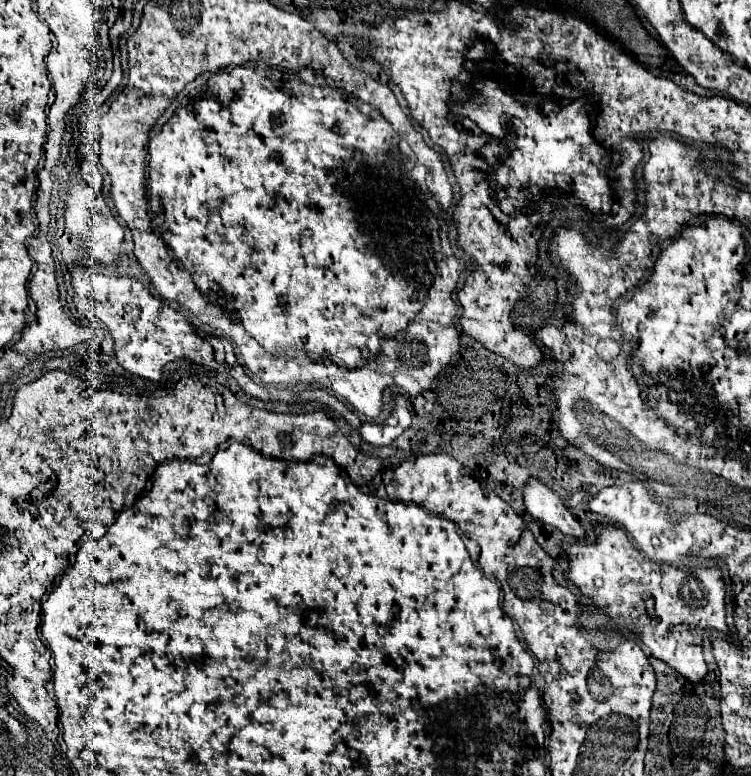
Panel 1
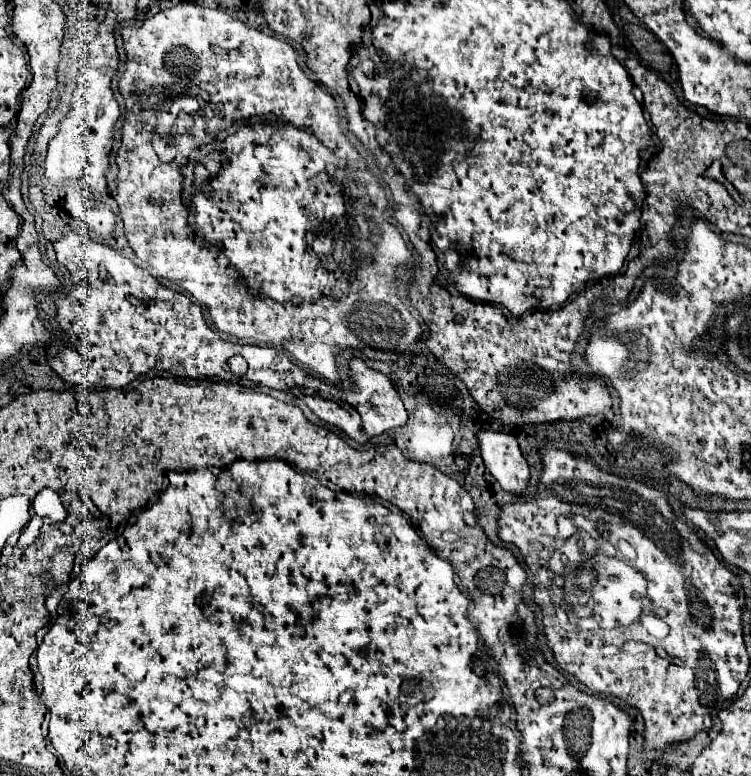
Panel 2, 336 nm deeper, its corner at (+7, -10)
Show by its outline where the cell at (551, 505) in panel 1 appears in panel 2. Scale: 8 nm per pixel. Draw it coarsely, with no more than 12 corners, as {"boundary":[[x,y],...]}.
{"boundary":[[479,431],[485,467],[505,491],[521,495],[529,465],[517,439]]}

